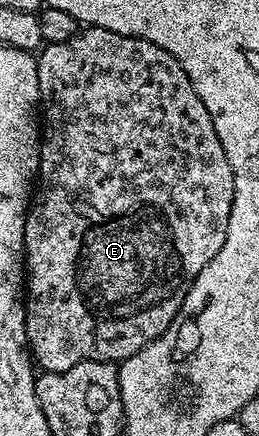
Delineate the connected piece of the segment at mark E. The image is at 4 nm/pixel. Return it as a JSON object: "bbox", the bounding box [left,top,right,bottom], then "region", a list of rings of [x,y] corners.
{"bbox":[24,26,234,372],"region":[[[86,26],[68,40],[43,45],[36,61],[40,145],[36,150],[36,189],[24,224],[26,344],[33,361],[43,371],[64,372],[81,362],[120,364],[165,332],[196,276],[200,276],[212,256],[224,248],[224,240],[228,236],[228,216],[232,212],[234,199],[234,169],[232,164],[228,164],[224,144],[220,144],[220,136],[216,136],[216,128],[208,108],[204,108],[204,100],[196,96],[192,80],[188,80],[184,68],[180,68],[180,64],[171,54],[164,52],[164,48],[143,38],[124,36],[99,26]]]}

